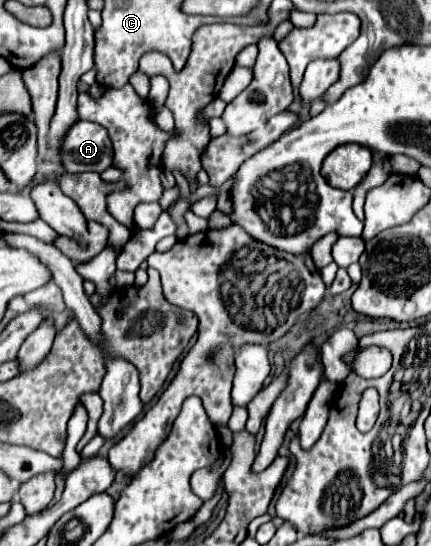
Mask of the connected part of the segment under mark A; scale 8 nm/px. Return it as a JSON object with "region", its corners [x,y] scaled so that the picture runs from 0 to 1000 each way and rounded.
{"region":[[[172,225],[139,266],[139,299],[158,317],[237,317],[260,299],[260,273],[246,236],[227,225]]]}

